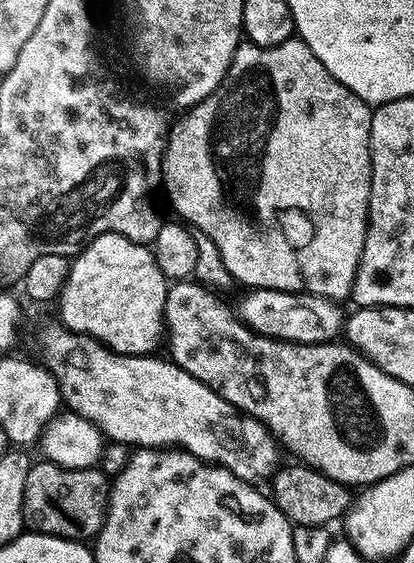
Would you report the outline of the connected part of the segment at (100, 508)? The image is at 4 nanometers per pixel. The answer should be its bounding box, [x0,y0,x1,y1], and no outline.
[22,462,106,541]

